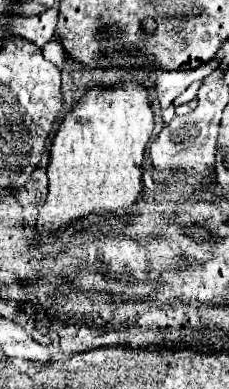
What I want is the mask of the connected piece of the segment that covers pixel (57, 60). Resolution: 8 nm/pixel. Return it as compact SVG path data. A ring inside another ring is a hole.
M50 42L50 44L46 44L42 52L44 52L44 58L50 60L50 62L54 62L60 70L66 68L66 52L64 52L64 48L62 48L60 42Z

